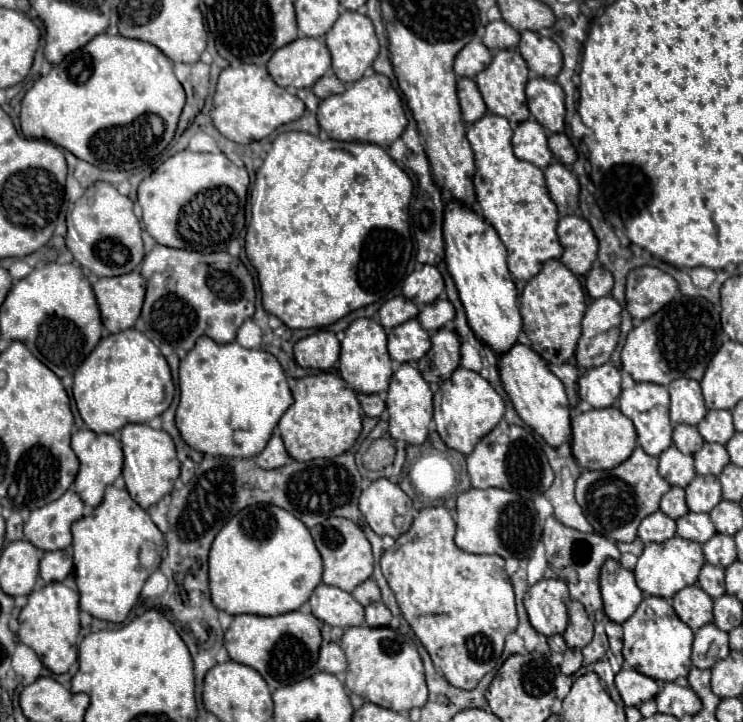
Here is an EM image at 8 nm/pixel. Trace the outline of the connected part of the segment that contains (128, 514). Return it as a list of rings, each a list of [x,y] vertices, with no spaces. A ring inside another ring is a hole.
[[[107,486],[103,502],[89,516],[73,522],[71,532],[75,580],[81,594],[79,608],[99,620],[115,624],[123,622],[151,574],[149,568],[141,566],[141,546],[151,540],[157,548],[163,548],[165,538],[161,530],[153,524],[149,514],[129,496],[127,490]]]

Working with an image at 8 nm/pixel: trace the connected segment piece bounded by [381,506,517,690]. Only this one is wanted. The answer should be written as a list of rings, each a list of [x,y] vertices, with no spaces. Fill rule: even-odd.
[[[421,508],[413,520],[413,526],[401,534],[395,540],[395,546],[381,557],[381,570],[397,598],[405,620],[429,652],[435,670],[441,672],[451,686],[473,690],[489,670],[497,668],[503,654],[505,636],[517,628],[515,592],[505,572],[505,560],[501,556],[469,554],[455,546],[453,518],[447,508]]]

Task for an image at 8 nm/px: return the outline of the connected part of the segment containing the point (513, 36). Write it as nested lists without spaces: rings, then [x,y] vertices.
[[[493,20],[485,26],[485,36],[481,40],[489,50],[515,48],[519,42],[519,32],[513,30],[505,20]]]

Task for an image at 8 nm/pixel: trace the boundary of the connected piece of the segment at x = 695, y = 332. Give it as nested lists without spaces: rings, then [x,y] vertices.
[[[683,294],[677,296],[687,300],[677,298],[669,302],[663,310],[643,320],[627,334],[625,346],[621,350],[621,364],[623,370],[629,372],[635,382],[653,382],[667,386],[681,376],[701,380],[705,366],[723,342],[719,312],[711,302],[707,302],[705,298],[693,300],[691,296]]]

